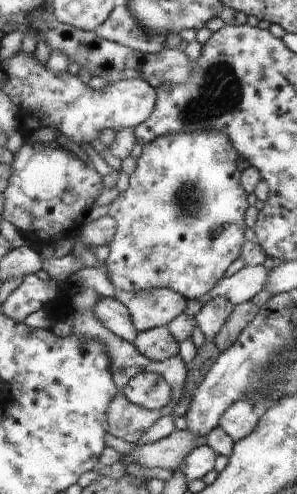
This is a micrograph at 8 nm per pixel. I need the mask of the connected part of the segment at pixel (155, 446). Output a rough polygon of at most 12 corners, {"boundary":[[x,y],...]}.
{"boundary":[[189,429],[121,455],[125,465],[174,472],[203,444]]}

